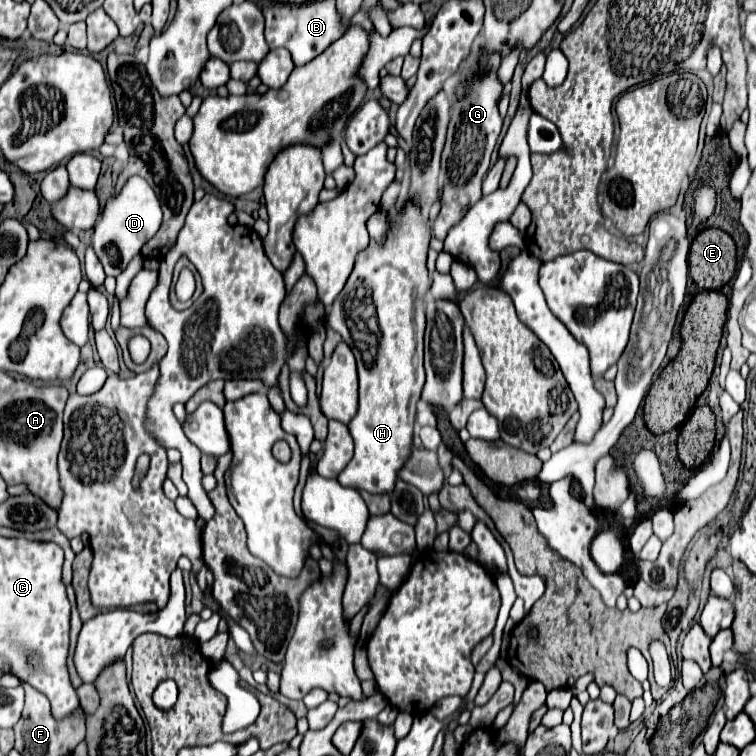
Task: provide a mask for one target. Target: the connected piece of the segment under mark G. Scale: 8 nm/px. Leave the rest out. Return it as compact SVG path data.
M474 46L468 56L458 66L452 76L452 108L450 108L450 124L446 132L446 142L442 150L442 166L446 168L446 178L442 184L440 196L440 214L434 222L434 236L444 240L448 228L452 228L468 206L482 198L480 184L490 168L490 156L496 146L496 138L500 136L502 116L498 112L498 100L502 94L502 82L498 80L498 66L502 56L498 52L486 54L482 46Z

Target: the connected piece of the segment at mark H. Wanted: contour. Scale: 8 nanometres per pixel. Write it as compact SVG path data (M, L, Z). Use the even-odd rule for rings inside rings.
M402 202L400 208L394 214L390 214L390 220L392 228L386 236L384 246L376 246L376 242L370 242L368 252L364 252L364 256L360 256L360 260L356 262L356 268L352 270L348 284L344 286L344 290L340 292L328 314L328 324L342 336L342 340L354 352L360 378L358 412L348 422L348 430L354 440L354 458L348 462L348 466L340 472L336 480L342 486L364 488L370 494L390 494L398 480L398 472L402 470L412 452L416 402L420 400L420 392L424 386L424 366L422 366L424 326L426 326L424 294L432 284L430 274L426 270L428 242L432 236L426 212L418 204ZM366 352L376 352L372 364L364 360Z

